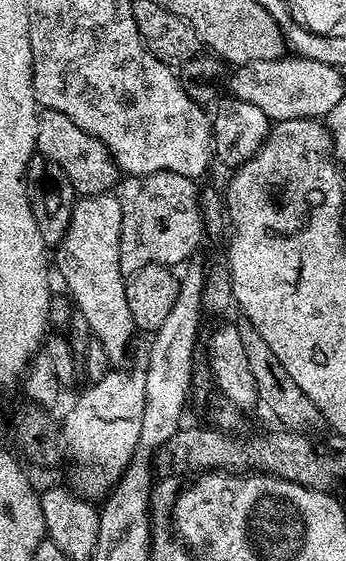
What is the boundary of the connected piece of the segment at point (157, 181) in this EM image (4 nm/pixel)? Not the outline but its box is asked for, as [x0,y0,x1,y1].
[116,171,204,275]

